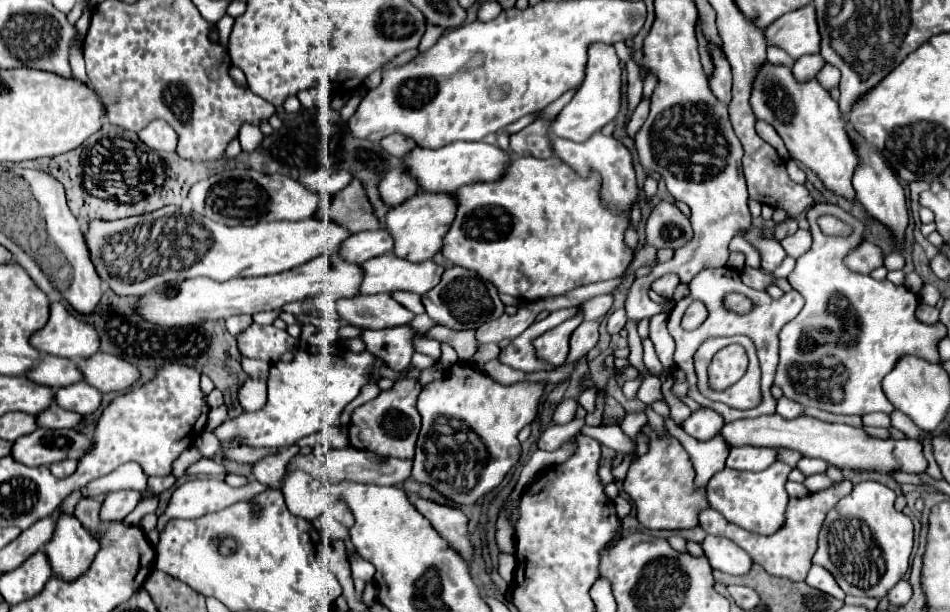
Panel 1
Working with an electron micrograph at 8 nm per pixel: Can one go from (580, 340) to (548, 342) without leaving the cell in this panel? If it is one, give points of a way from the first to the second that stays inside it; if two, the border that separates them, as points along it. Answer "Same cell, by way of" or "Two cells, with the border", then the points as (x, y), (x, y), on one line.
Two cells, with the border (565, 364), (569, 354), (571, 335), (584, 320)

